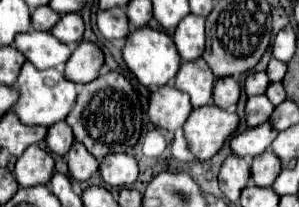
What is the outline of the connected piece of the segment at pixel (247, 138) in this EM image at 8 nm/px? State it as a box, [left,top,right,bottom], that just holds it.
[230,123,278,157]

